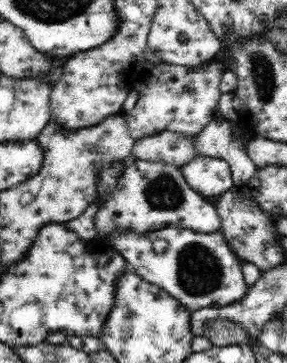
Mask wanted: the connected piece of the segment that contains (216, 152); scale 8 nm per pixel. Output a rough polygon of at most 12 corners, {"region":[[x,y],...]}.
{"region":[[228,120],[208,123],[195,137],[198,155],[230,164],[234,187],[250,187],[258,166],[244,133]]}

